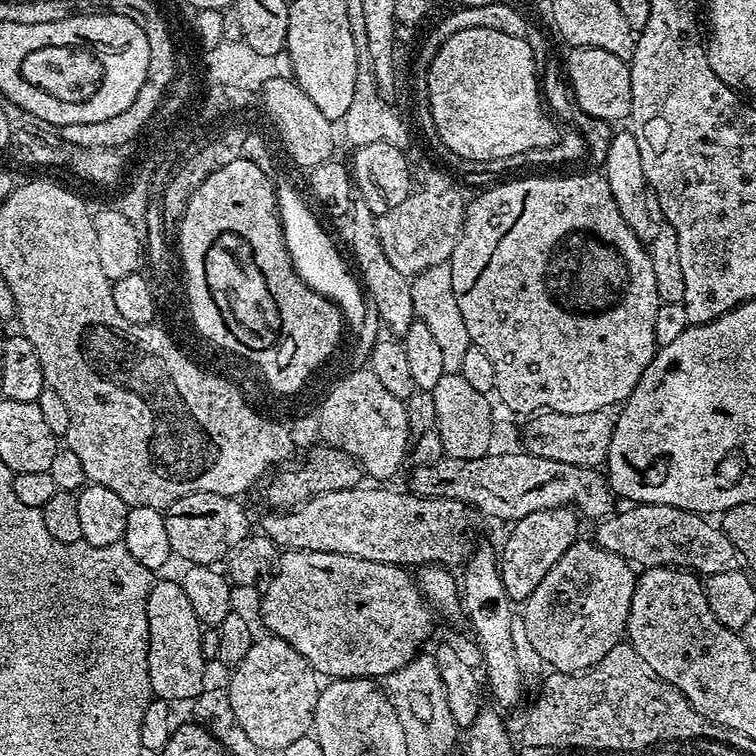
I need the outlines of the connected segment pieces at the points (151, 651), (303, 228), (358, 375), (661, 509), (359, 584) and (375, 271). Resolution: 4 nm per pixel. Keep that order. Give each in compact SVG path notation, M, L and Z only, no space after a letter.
M157 579L150 590L150 598L146 602L146 618L148 619L148 673L152 695L157 700L185 700L191 702L204 691L204 666L206 659L202 650L202 625L198 614L194 614L194 606L190 606L190 598L186 598L186 590L182 590L179 579Z
M291 182L284 183L279 196L281 204L284 205L284 221L287 225L287 237L284 241L292 256L292 264L296 272L316 292L327 296L329 300L344 304L344 309L347 309L345 319L360 326L361 311L366 305L366 296L362 291L361 281L356 276L352 277L347 262L340 257L340 252L336 249L337 241L332 236L333 241L328 237L329 229L327 227L324 229L320 225L319 218L308 209L307 202L296 193L296 188Z
M370 371L349 372L339 379L336 391L324 407L323 443L353 456L361 469L376 479L373 481L391 481L388 479L410 456L410 425L405 401L394 398Z
M632 504L625 508L628 508L625 512L617 511L613 515L605 516L595 525L594 542L598 547L618 554L633 566L639 566L641 569L679 568L685 572L694 572L701 578L707 578L714 574L739 572L745 567L738 546L734 546L734 542L730 542L730 538L726 538L726 534L719 526L713 521L711 524L708 521L711 519L705 518L699 512L687 512L665 504Z
M288 550L279 557L275 571L260 600L260 616L268 627L265 629L294 646L321 677L338 680L387 678L418 655L432 632L434 613L407 567L350 558L350 554Z
M353 187L348 207L341 213L331 216L330 224L333 231L338 232L337 237L341 241L344 239L347 246L352 250L354 258L362 270L360 276L363 285L366 287L371 303L377 308L381 323L389 328L391 335L402 338L416 319L411 279L399 273L391 265L385 251L382 250L381 238L377 232L376 217L370 210L370 206L367 206L366 200L362 198L360 190Z

